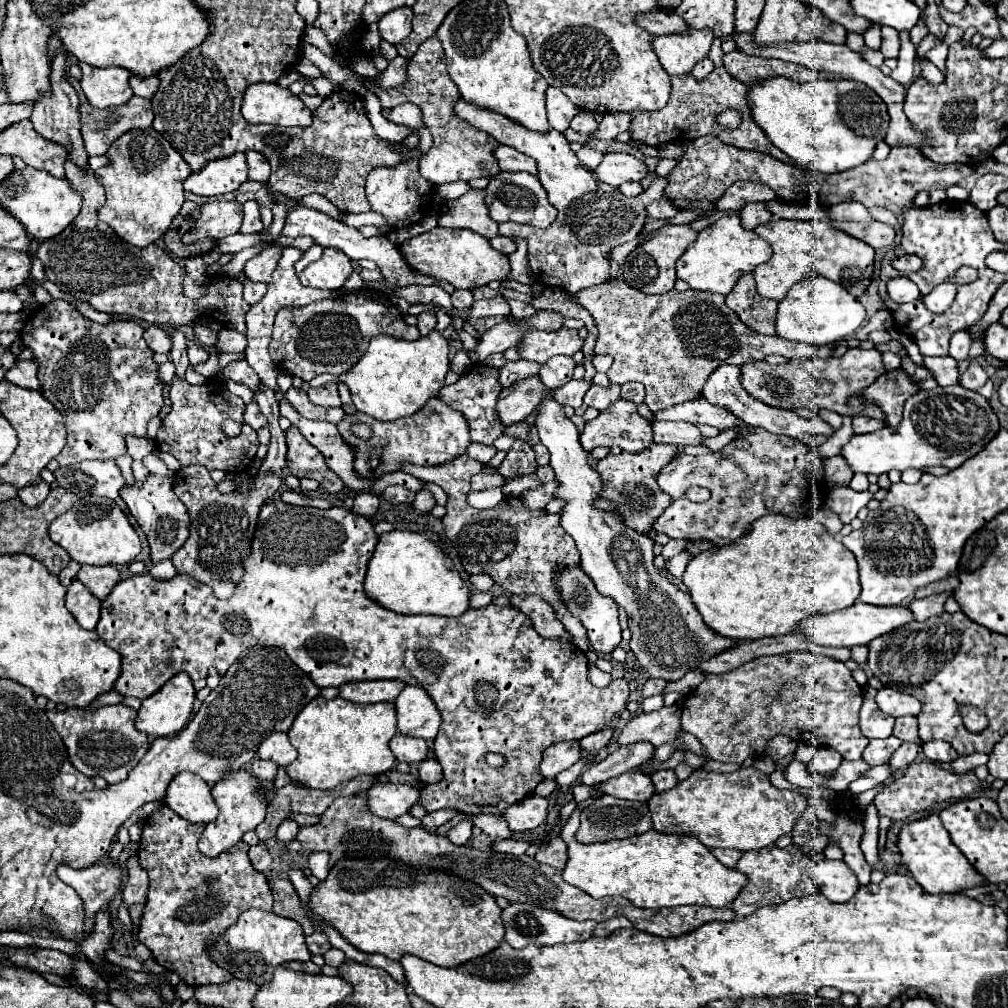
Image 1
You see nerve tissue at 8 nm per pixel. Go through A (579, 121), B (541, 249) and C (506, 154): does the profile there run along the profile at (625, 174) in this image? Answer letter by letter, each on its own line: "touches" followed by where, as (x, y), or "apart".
A: apart
B: touches (602, 181)
C: apart

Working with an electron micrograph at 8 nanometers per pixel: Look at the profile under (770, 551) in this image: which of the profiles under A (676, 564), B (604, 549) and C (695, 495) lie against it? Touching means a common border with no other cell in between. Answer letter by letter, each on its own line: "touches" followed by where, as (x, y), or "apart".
A: touches (685, 568)
B: touches (707, 624)
C: apart

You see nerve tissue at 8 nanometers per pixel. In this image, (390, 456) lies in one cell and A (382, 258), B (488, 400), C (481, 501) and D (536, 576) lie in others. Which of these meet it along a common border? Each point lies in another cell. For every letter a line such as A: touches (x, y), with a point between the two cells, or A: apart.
A: apart
B: touches (461, 415)
C: apart
D: touches (433, 466)

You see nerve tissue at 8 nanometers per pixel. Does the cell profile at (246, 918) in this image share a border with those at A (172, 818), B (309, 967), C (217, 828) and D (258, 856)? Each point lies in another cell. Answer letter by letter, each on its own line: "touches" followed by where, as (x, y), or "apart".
A: touches (224, 931)
B: touches (297, 960)
C: apart
D: apart

